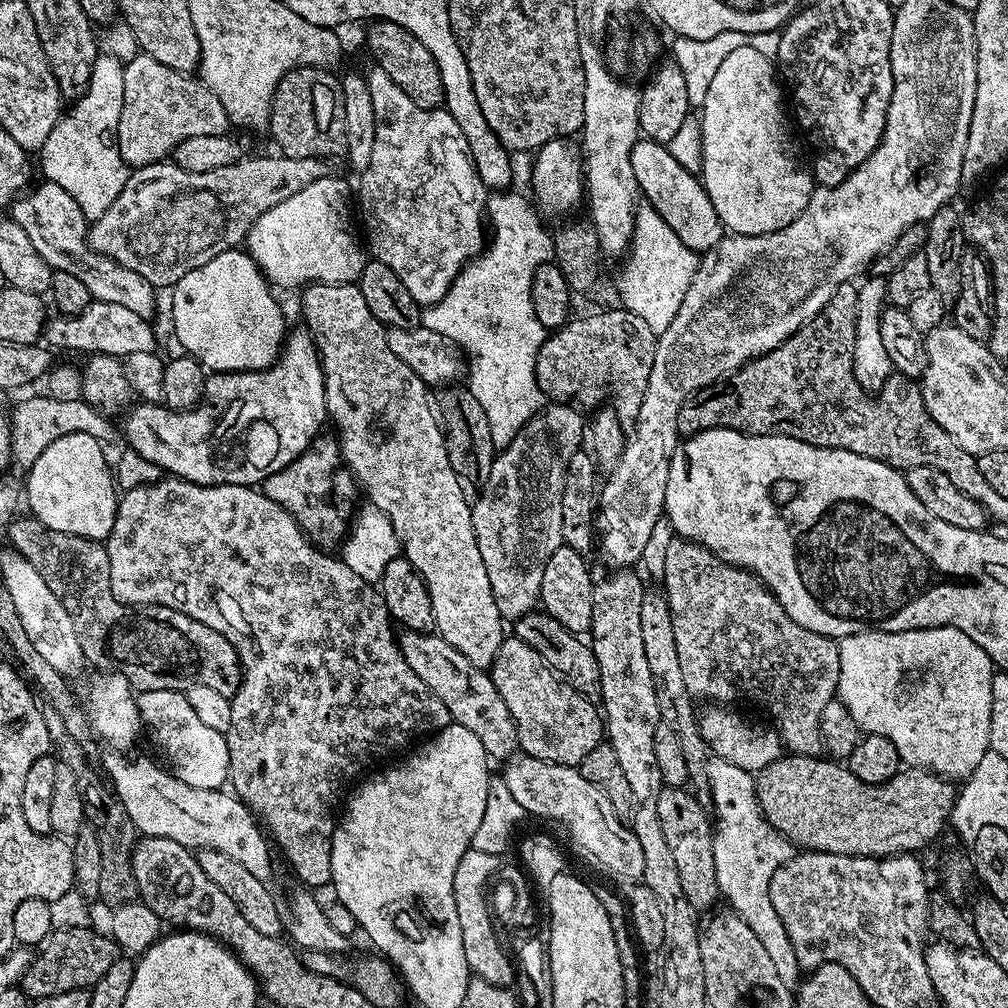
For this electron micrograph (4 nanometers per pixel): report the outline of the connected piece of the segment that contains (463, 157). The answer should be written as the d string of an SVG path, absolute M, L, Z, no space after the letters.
M378 67L371 69L372 73L367 73L368 89L370 90L370 102L374 104L374 118L376 119L376 133L374 134L374 150L370 154L370 162L364 172L359 173L360 180L360 208L358 204L358 216L364 219L364 228L368 231L366 236L366 248L378 262L386 262L398 278L402 278L402 286L410 290L410 298L421 306L431 306L444 299L445 294L452 289L452 283L456 280L456 275L469 260L475 260L483 253L486 247L486 189L478 178L478 174L472 165L472 156L468 152L466 138L462 138L462 130L458 130L458 122L443 107L423 108L418 106L408 97L406 90L398 86L386 74L386 70Z

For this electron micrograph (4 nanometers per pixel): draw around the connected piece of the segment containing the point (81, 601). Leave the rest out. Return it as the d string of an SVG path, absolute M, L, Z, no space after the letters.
M25 514L13 519L6 528L7 543L25 556L31 564L46 578L46 586L58 594L62 606L66 606L66 614L76 627L78 642L84 651L85 661L89 665L101 664L101 669L119 670L130 681L137 693L146 690L177 690L178 682L189 676L192 684L210 686L210 690L218 690L218 694L233 697L240 689L242 669L240 659L234 646L218 630L198 622L173 608L163 608L160 604L151 606L129 606L123 604L110 590L110 562L107 547L99 540L87 540L74 534L62 534L58 530L50 530L41 520Z

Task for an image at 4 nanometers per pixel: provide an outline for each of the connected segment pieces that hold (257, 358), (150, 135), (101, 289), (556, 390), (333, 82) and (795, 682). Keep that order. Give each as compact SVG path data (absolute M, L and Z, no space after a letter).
M231 248L229 252L218 254L218 258L210 258L206 266L190 270L186 278L171 285L171 331L182 342L183 351L203 364L209 373L261 372L264 368L271 368L280 359L280 349L284 347L286 339L284 312L272 297L271 290L269 281L247 251Z
M137 54L123 68L122 118L118 118L116 144L129 169L163 161L167 152L169 155L168 128L180 128L181 137L223 136L229 131L222 102L195 75L170 70L170 66L162 66L162 62L143 54Z
M52 181L40 182L35 189L29 189L10 206L10 218L26 231L34 250L53 271L71 274L85 285L93 301L117 303L138 317L150 320L156 312L155 285L146 281L140 274L129 270L109 256L90 248L87 240L90 222L78 202L71 198L62 186Z
M620 306L613 312L569 319L563 328L555 329L538 350L536 381L549 401L575 401L584 410L595 409L607 401L621 424L635 425L650 382L657 339L657 333L652 332L642 318Z
M301 66L280 79L268 119L270 136L290 158L329 158L345 151L346 110L340 80L320 66Z
M674 538L670 547L666 550L666 570L662 577L662 591L668 597L670 617L673 618L675 645L678 650L679 665L682 666L683 681L686 682L686 690L697 701L715 702L720 706L732 706L735 700L749 700L760 708L765 708L772 715L771 723L780 735L780 743L789 753L797 756L820 756L824 743L820 737L820 723L822 722L822 710L826 710L826 702L830 702L836 696L838 686L838 674L840 673L840 646L831 636L814 634L814 630L806 630L806 626L798 626L786 610L774 598L771 590L752 572L746 571L733 564L727 564L722 558L718 558L710 550L706 550L701 544L695 544L692 540Z

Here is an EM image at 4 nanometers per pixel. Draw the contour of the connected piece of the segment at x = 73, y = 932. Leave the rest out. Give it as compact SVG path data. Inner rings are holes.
M91 927L66 928L53 931L33 955L32 964L26 970L22 991L32 1000L41 1000L50 994L62 994L66 990L91 989L93 984L114 966L118 958L116 941L111 935L92 932Z

